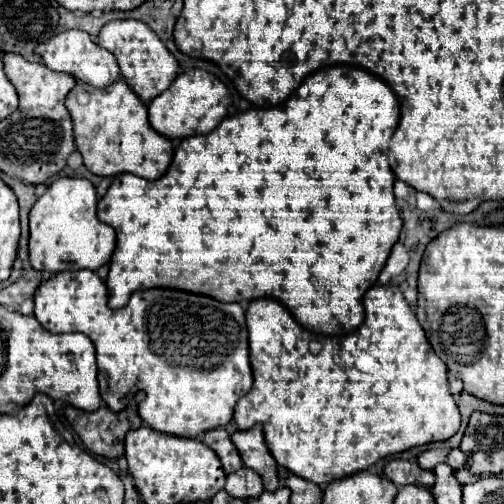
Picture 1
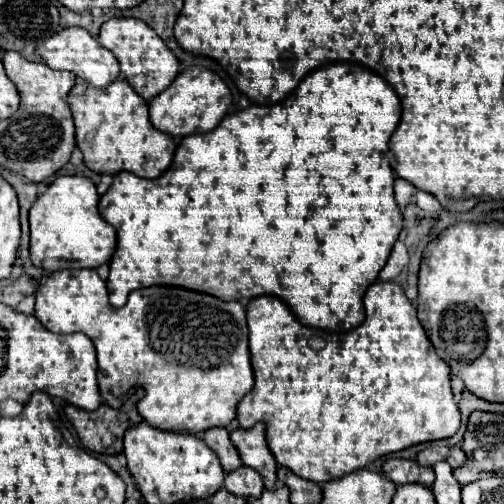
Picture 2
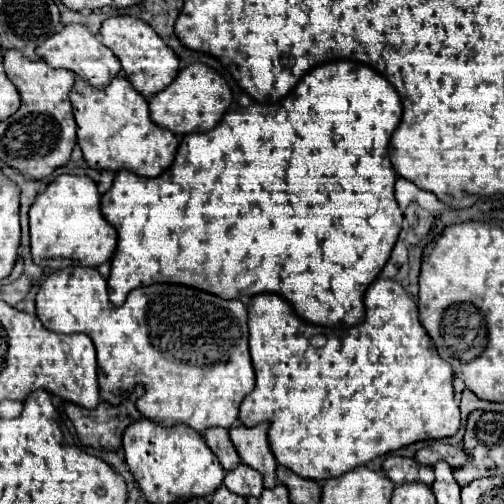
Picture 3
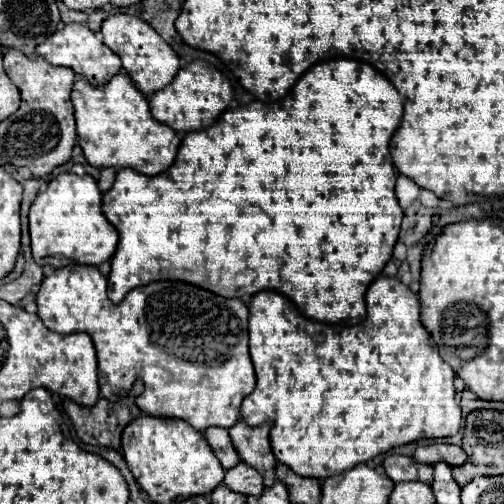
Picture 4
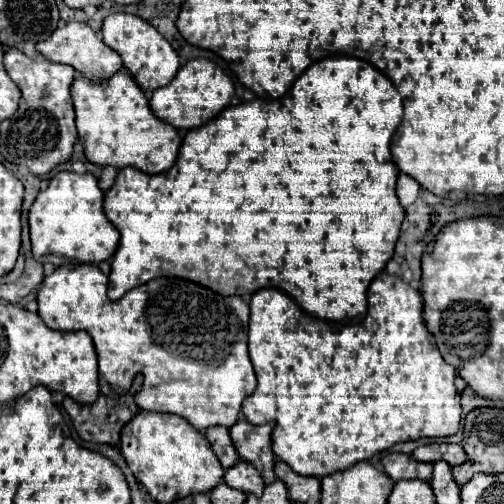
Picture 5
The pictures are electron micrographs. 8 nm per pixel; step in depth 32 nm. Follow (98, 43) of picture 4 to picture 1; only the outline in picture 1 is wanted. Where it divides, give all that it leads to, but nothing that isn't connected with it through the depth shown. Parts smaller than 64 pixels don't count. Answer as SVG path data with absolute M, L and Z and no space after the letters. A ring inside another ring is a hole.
M66 30L66 32L60 32L60 34L52 36L48 42L38 44L38 48L34 52L42 56L46 68L50 68L54 72L72 74L74 78L82 80L84 84L90 84L90 86L96 86L96 88L104 88L104 86L108 86L108 84L112 84L112 82L116 82L120 78L120 70L118 70L116 58L112 54L108 54L104 48L100 48L82 30Z

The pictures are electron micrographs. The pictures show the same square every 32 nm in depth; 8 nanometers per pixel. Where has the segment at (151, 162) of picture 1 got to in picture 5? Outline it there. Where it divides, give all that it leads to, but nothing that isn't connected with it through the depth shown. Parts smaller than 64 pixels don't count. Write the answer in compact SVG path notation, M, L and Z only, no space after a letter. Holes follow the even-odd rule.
M120 70L102 82L90 82L84 76L74 80L72 102L76 110L78 140L84 146L88 162L114 166L118 170L132 166L146 174L160 174L174 166L182 138L176 128L152 114L146 94L126 70Z

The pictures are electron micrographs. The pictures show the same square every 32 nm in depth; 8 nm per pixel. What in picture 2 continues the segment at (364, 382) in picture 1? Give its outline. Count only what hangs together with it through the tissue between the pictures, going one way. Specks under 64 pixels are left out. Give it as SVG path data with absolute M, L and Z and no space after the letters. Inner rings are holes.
M376 282L368 288L368 292L364 294L364 304L366 304L366 320L350 330L350 332L340 332L340 334L330 334L330 332L318 332L314 328L306 328L302 326L296 316L288 310L288 306L274 298L274 296L260 296L260 298L252 298L248 304L248 330L250 330L250 362L254 368L254 388L240 400L238 408L236 408L236 420L240 424L240 428L250 428L256 422L266 424L266 440L270 446L270 452L274 454L276 462L284 468L290 468L294 474L298 474L300 478L312 480L316 484L324 484L328 480L336 480L340 476L346 476L348 472L366 468L370 462L400 452L404 448L422 444L422 442L432 442L432 440L444 440L450 438L458 432L460 428L460 410L458 404L454 402L452 390L450 390L450 368L444 360L438 358L438 354L434 352L424 328L420 326L418 318L416 318L416 308L412 306L412 302L404 296L404 290L394 284L394 282ZM318 336L320 340L324 340L324 348L322 350L312 350L310 348L310 340Z

